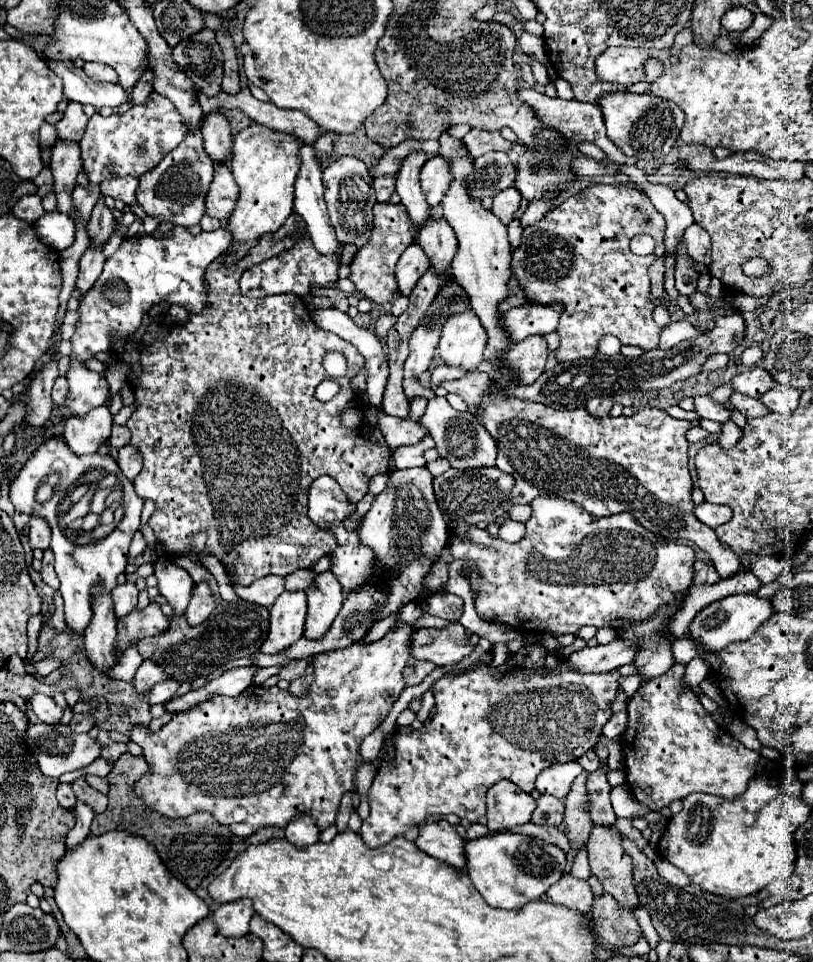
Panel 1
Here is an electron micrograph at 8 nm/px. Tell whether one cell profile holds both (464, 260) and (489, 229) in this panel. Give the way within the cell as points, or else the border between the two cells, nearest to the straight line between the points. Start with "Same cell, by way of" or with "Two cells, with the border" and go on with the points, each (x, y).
Same cell, by way of (473, 238)

